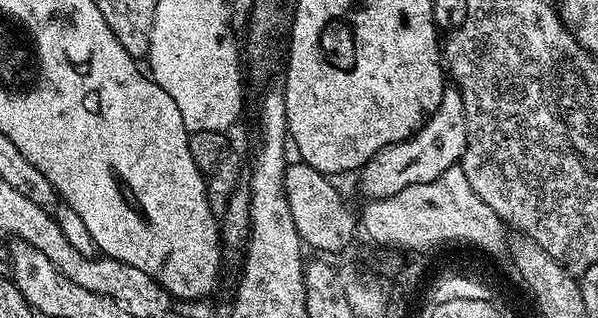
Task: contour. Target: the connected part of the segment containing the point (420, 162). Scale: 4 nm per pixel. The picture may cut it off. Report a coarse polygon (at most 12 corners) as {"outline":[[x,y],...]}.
{"outline":[[462,97],[438,109],[406,141],[360,168],[368,199],[426,185],[463,160]]}

